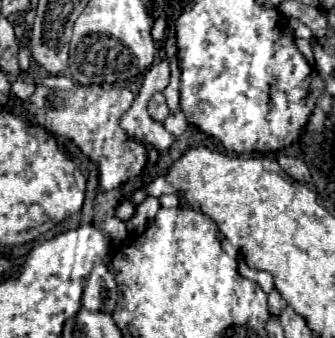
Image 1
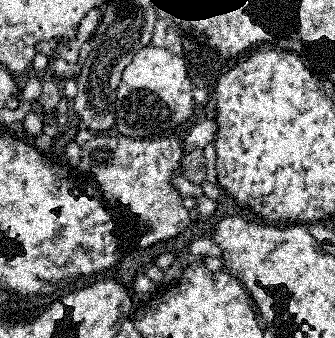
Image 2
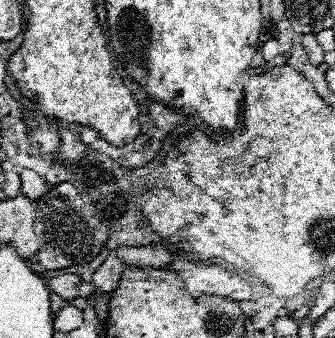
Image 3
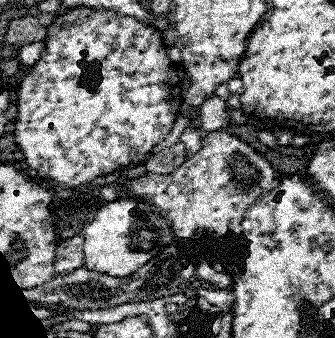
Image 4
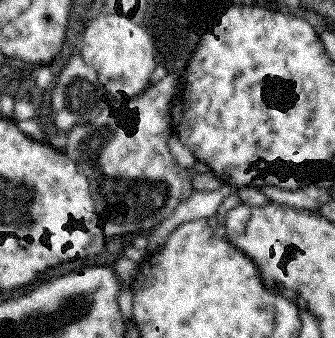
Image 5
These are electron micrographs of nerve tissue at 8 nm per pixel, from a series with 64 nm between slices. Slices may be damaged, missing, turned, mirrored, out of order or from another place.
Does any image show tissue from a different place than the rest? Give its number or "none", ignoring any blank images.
3

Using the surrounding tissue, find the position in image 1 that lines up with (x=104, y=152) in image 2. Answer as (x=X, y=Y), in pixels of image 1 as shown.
(x=64, y=100)

